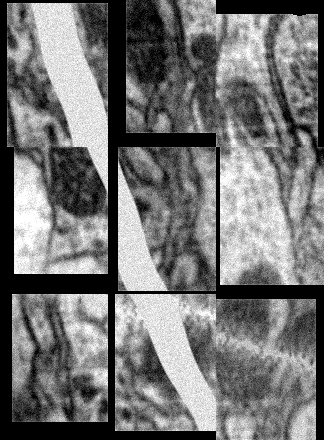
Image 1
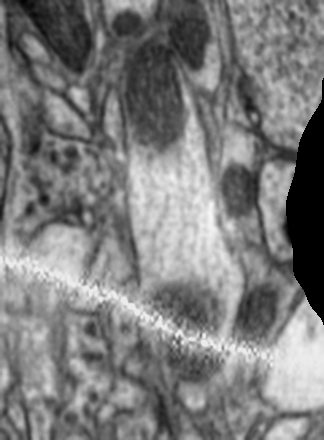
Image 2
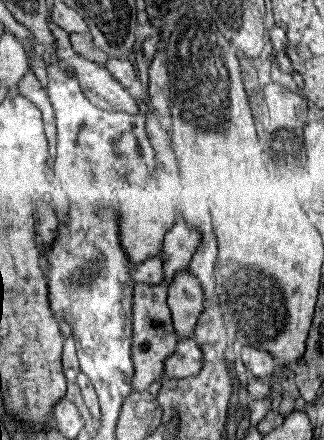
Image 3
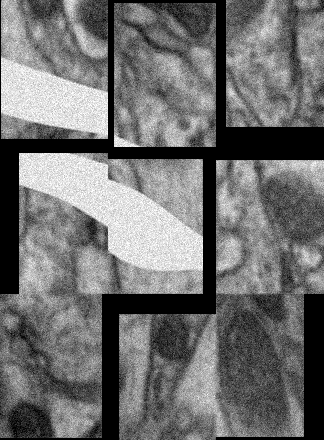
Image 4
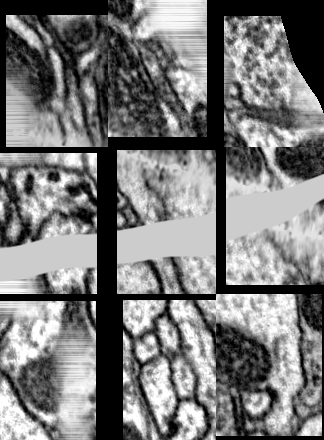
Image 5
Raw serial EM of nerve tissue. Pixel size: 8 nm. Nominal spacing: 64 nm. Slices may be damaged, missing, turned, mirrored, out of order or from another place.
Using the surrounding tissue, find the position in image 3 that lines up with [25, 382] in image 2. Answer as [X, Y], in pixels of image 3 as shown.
[92, 353]

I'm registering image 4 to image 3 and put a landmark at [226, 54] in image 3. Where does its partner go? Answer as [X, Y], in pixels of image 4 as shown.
[273, 343]

